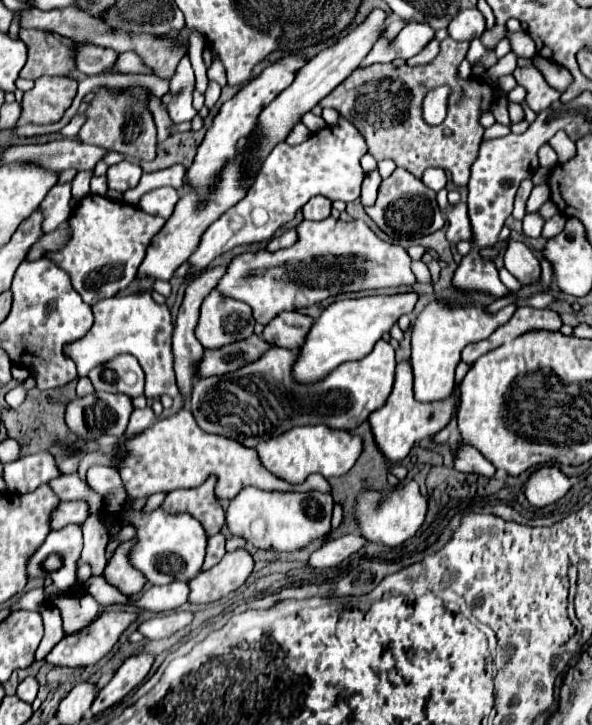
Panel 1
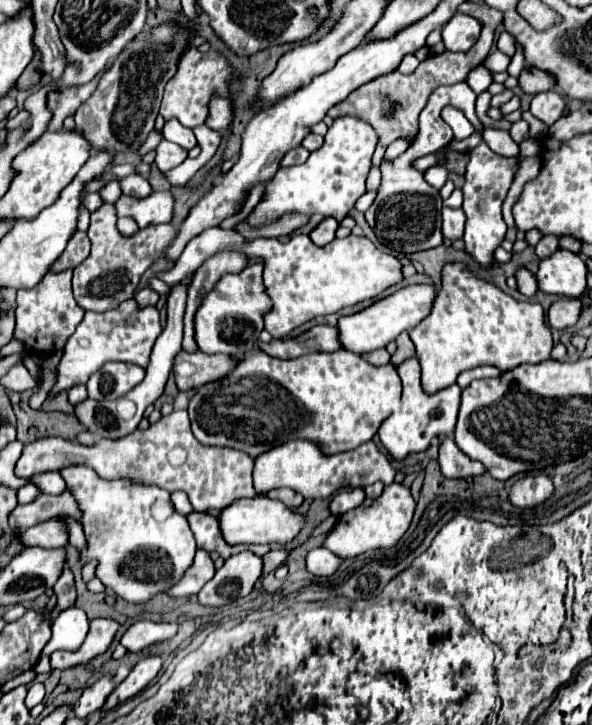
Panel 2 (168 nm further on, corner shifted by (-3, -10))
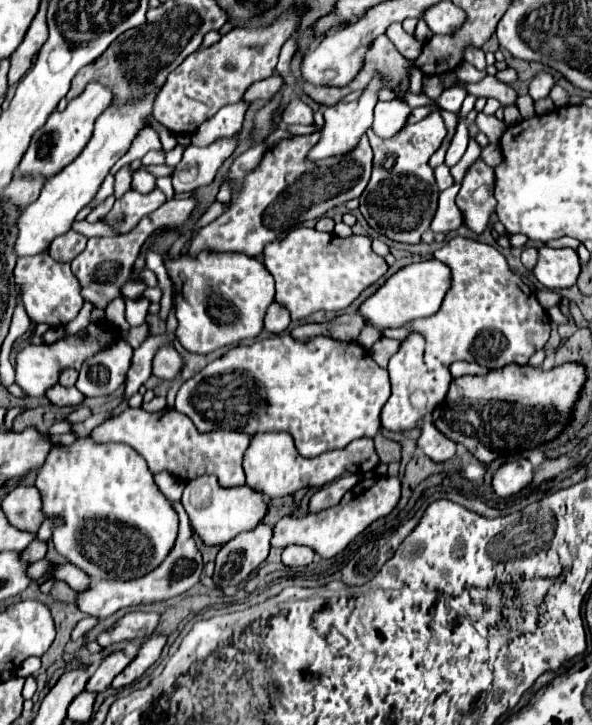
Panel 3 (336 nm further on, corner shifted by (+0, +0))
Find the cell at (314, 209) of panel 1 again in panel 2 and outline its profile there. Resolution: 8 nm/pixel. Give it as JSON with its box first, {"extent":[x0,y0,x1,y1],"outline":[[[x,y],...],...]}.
{"extent":[309,218,337,246],"outline":[[[325,218],[309,236],[317,246],[325,246],[335,238],[335,230],[337,230],[337,220],[335,218]]]}

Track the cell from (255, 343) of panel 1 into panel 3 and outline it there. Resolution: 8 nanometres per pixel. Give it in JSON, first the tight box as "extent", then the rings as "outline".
{"extent":[152,346,184,380],"outline":[[[164,346],[154,356],[152,374],[162,380],[174,380],[182,372],[182,368],[184,368],[182,354],[174,346]]]}

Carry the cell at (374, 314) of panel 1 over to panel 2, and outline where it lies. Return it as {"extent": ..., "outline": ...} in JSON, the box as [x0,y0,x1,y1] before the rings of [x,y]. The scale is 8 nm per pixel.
{"extent":[339,284,435,354],"outline":[[[411,284],[411,286],[399,288],[391,296],[373,302],[369,308],[353,316],[339,318],[339,340],[345,350],[351,350],[355,354],[385,348],[387,342],[395,340],[401,332],[415,328],[423,318],[427,318],[433,306],[433,300],[435,300],[435,288],[429,284]]]}

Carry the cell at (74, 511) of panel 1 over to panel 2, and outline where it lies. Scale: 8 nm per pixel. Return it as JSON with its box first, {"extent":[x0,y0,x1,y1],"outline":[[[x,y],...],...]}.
{"extent":[19,518,67,548],"outline":[[[57,518],[41,522],[25,532],[19,534],[21,544],[25,548],[29,546],[41,546],[41,548],[61,548],[67,544],[67,532],[65,532],[65,524],[59,522]]]}

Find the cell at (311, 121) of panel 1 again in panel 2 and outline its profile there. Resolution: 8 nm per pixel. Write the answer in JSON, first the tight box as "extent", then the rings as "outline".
{"extent":[301,134,325,152],"outline":[[[307,134],[307,136],[303,138],[301,146],[303,146],[305,150],[313,152],[313,150],[319,150],[319,148],[323,146],[323,142],[325,142],[325,138],[323,138],[323,136],[317,136],[317,134]]]}

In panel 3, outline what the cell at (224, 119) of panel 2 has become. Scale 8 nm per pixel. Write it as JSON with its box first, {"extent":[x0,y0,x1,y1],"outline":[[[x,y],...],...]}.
{"extent":[242,76,282,102],"outline":[[[270,76],[270,78],[266,78],[266,80],[254,82],[254,84],[246,90],[246,94],[242,96],[242,100],[244,100],[244,102],[254,102],[254,100],[258,100],[258,98],[268,100],[268,98],[272,98],[272,96],[280,90],[280,86],[282,86],[282,80],[276,78],[276,76]]]}

